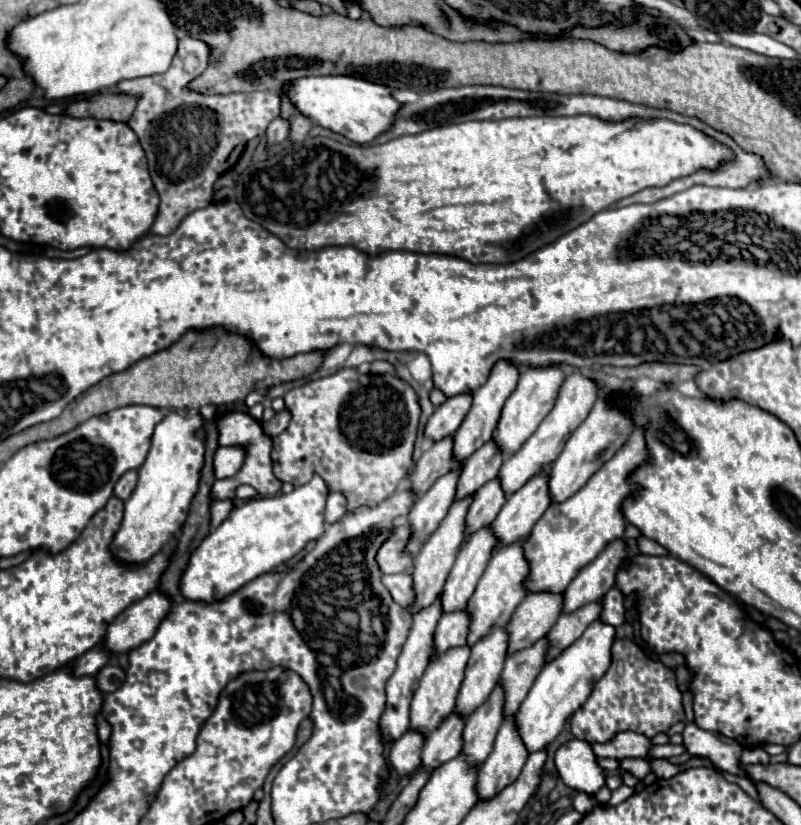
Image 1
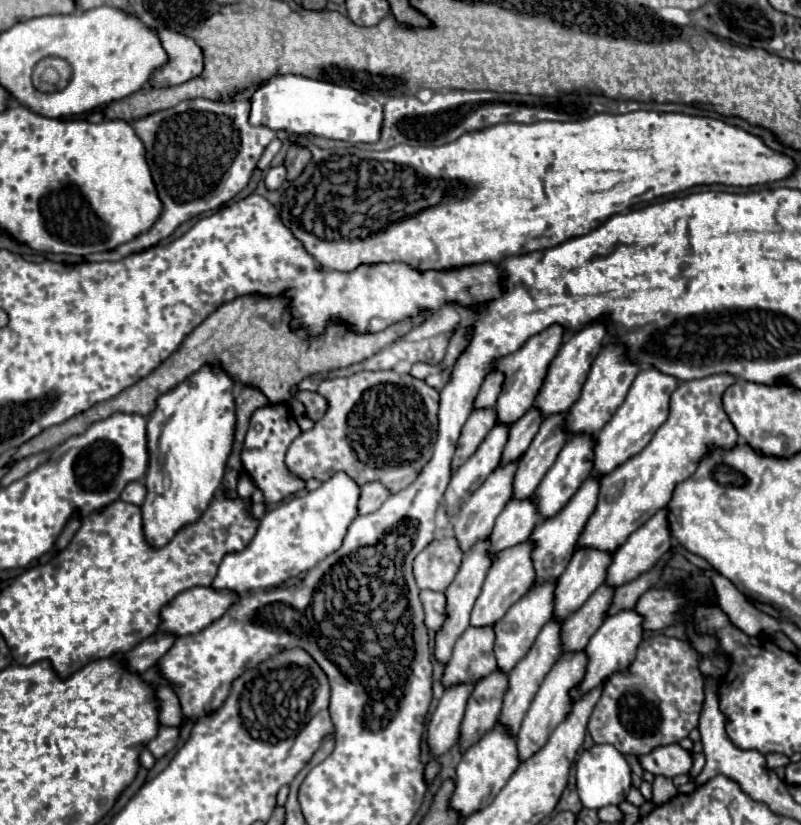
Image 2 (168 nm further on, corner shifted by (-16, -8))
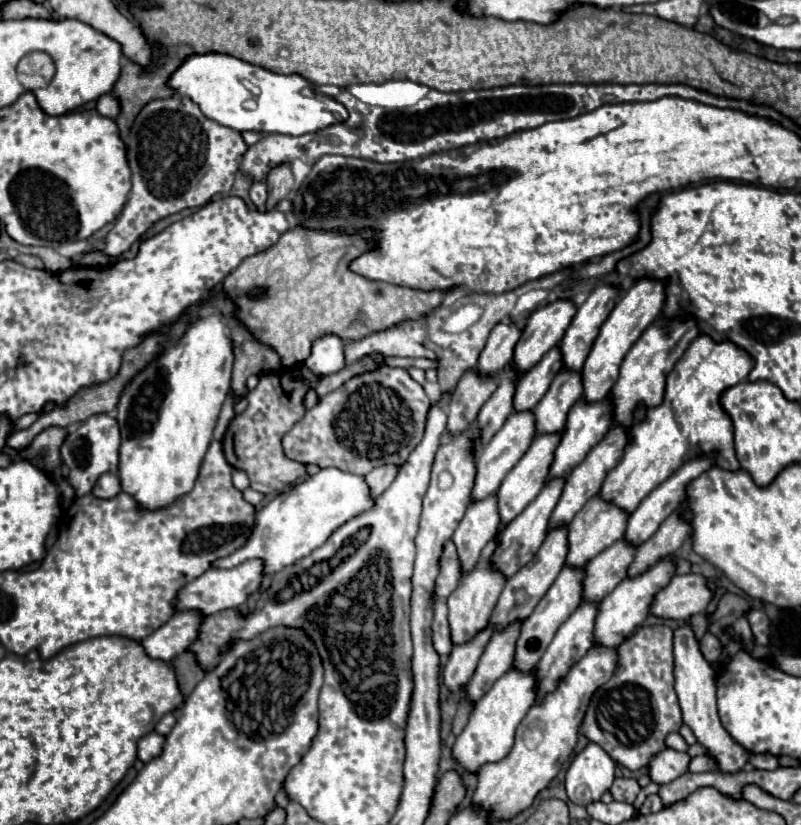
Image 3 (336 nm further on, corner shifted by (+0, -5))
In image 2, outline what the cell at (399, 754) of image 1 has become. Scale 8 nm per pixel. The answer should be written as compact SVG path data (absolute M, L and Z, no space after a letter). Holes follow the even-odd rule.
M460 682L446 688L428 726L428 748L432 756L442 756L460 738L460 724L474 684Z

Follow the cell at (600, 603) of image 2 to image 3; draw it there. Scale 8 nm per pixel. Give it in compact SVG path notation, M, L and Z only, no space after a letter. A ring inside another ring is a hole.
M616 541L612 547L596 555L584 569L582 601L600 603L624 579L624 571L634 553L636 551L628 551L624 543Z

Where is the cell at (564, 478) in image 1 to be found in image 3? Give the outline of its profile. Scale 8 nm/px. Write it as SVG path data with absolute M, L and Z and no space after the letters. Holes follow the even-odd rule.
M656 319L642 333L642 337L632 345L632 349L624 357L624 361L620 365L620 377L610 391L610 399L614 405L614 411L612 411L614 425L620 425L624 431L628 431L634 423L634 413L640 405L646 409L652 409L662 403L666 373L672 371L676 361L684 355L684 351L696 337L698 337L698 327L696 327L694 319L690 319L686 323Z

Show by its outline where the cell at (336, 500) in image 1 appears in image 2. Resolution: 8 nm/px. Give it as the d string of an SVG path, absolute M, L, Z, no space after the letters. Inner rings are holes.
M370 482L362 488L362 496L360 496L360 502L358 502L358 508L360 508L360 514L370 514L370 512L376 512L384 500L390 496L390 490L382 484L382 482Z

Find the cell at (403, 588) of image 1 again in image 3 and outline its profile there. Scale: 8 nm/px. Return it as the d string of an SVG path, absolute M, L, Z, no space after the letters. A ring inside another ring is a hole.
M432 597L432 645L438 655L448 655L452 651L452 641L448 639L448 607L440 597Z

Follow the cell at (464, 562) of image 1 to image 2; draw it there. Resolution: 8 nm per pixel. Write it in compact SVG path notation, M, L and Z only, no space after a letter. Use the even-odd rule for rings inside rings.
M510 498L492 530L492 552L500 552L514 544L528 540L536 522L540 522L540 512L532 498Z

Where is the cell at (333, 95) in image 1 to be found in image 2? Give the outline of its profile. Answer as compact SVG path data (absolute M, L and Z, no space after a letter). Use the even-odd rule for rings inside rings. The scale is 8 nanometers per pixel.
M278 74L268 78L250 96L252 126L282 130L288 136L322 136L344 142L376 142L382 126L382 106L368 94L306 76Z

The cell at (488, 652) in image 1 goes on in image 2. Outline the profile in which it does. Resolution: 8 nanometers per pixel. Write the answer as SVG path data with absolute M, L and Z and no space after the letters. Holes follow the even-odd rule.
M556 582L534 584L524 594L524 598L520 598L520 602L510 606L508 614L504 614L504 618L500 622L496 622L494 652L496 652L496 660L498 660L500 670L510 672L518 664L518 660L530 650L530 646L534 644L542 626L552 618L552 614L554 614L554 588L556 588Z

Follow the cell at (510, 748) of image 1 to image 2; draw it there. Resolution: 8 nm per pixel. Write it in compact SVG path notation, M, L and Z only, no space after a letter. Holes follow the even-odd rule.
M584 650L564 652L562 658L546 674L544 682L540 684L540 690L536 692L536 696L534 696L534 700L532 700L526 716L524 716L520 732L518 732L518 754L520 754L520 760L526 760L536 750L540 750L546 744L548 734L552 734L552 730L568 716L568 712L572 710L572 696L570 696L570 692L572 692L572 688L576 688L584 680L586 664L588 664L588 656L586 656Z

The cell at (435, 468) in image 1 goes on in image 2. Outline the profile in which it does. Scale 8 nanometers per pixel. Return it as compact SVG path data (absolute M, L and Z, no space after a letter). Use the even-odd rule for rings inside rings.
M474 408L472 414L468 416L458 446L456 446L456 454L452 460L452 470L458 470L460 464L464 464L480 446L480 442L486 438L488 430L492 430L492 426L496 424L496 410L494 408Z

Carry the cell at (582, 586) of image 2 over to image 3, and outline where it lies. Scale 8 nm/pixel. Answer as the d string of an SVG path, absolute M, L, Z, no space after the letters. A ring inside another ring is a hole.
M592 497L576 515L576 519L568 525L568 555L566 555L566 567L570 569L584 569L592 557L602 553L606 547L614 545L620 535L624 535L624 523L628 521L628 515L620 515L616 507L608 507L608 503L600 503L600 499Z

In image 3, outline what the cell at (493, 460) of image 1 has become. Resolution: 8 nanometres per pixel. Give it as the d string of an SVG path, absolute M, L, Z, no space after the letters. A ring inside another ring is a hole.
M554 347L538 361L538 365L534 365L518 381L516 393L514 393L514 411L516 413L532 411L532 407L536 407L536 403L544 397L544 393L548 391L552 379L556 377L556 373L560 369L562 369L560 351L558 351L558 347Z

